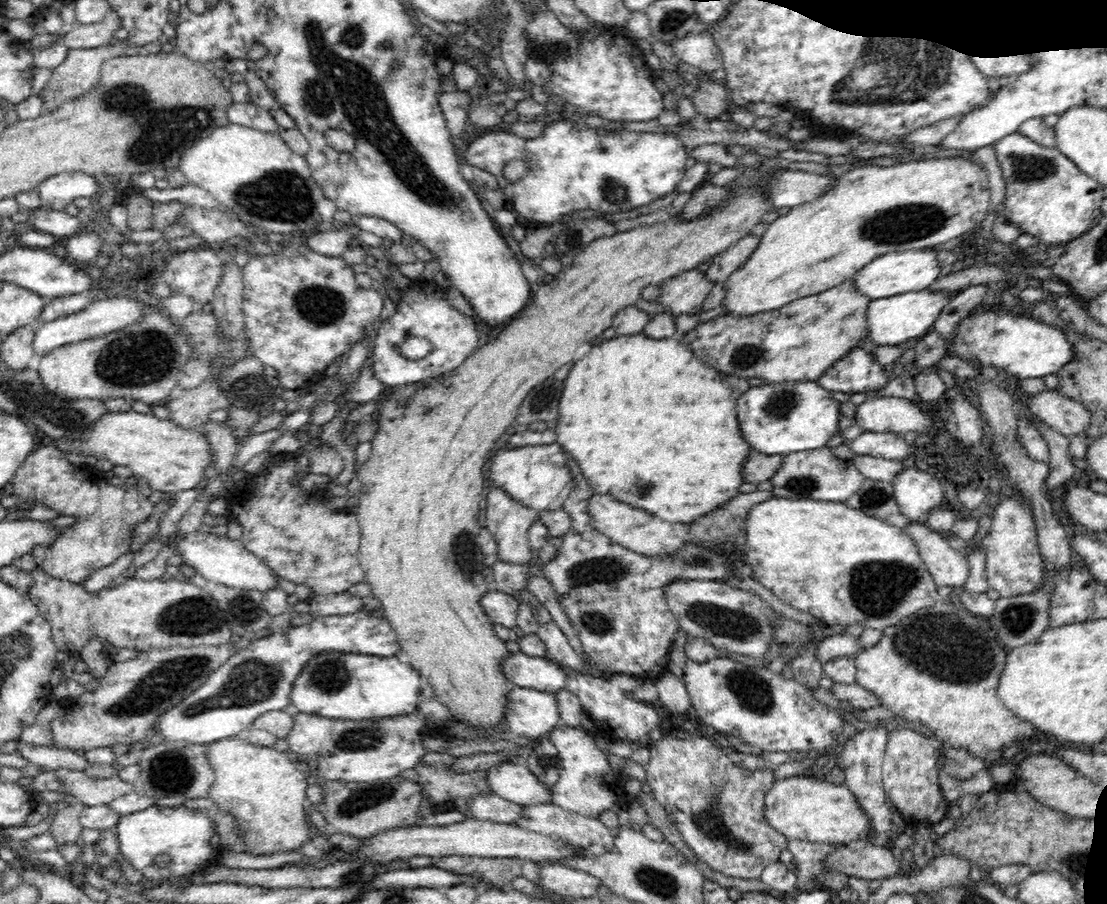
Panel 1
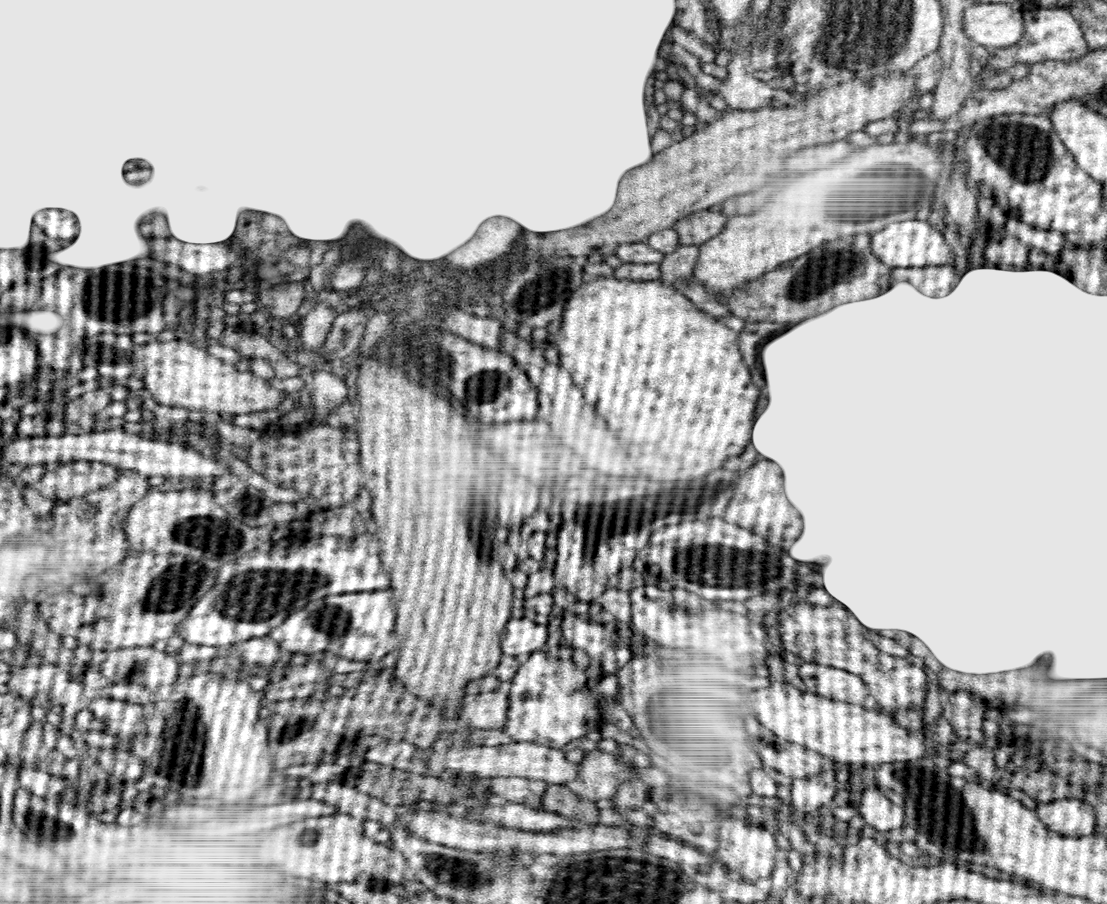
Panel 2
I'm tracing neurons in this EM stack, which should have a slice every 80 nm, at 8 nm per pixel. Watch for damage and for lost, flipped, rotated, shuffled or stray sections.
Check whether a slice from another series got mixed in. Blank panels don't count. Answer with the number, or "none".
none

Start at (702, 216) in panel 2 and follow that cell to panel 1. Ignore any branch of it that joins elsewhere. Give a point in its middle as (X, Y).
(685, 293)

